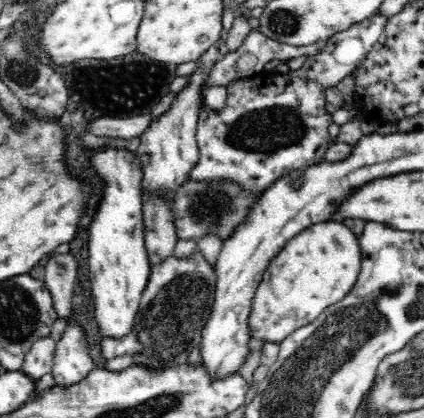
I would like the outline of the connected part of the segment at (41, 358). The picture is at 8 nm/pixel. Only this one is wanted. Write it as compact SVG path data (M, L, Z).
M50 336L40 338L34 342L25 355L20 369L22 373L36 381L51 372L56 345L57 342Z

